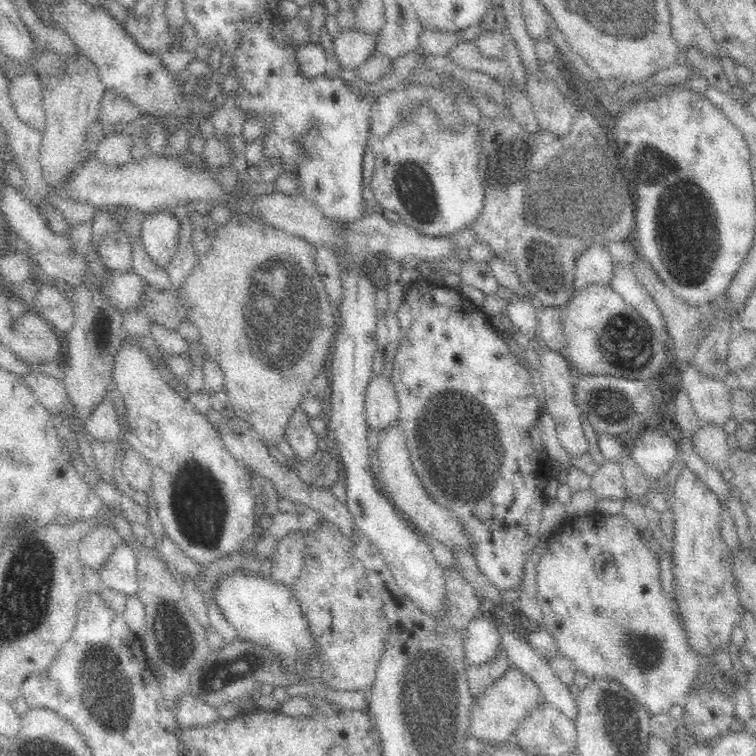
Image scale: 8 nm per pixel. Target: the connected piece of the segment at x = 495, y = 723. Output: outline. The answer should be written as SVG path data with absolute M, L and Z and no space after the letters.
M511 666L492 686L486 687L484 692L480 692L478 696L472 696L468 734L474 736L479 742L482 740L482 743L490 744L514 739L521 720L524 720L534 708L542 704L544 704L542 691L534 686L532 679Z

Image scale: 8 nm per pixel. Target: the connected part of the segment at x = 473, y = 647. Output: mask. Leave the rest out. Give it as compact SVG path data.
M487 614L468 624L464 632L463 646L467 666L481 665L496 656L501 644L501 634Z

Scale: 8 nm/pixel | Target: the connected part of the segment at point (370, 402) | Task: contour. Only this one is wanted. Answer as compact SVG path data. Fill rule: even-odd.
M372 374L364 398L364 419L370 429L380 431L396 423L399 403L390 378Z

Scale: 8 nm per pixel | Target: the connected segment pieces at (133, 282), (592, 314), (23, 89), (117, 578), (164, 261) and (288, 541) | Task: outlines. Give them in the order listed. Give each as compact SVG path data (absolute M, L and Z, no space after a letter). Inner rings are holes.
M133 270L127 273L109 272L109 285L105 294L120 310L140 306L140 294L144 292L144 281Z
M588 286L582 295L572 296L569 306L564 310L562 320L563 334L565 335L565 348L563 358L573 370L574 374L588 374L594 376L610 376L614 378L638 379L641 381L659 380L667 370L670 360L665 358L650 358L654 332L648 324L626 306L612 290L611 286ZM600 300L600 302L594 302ZM604 314L616 314L616 320L626 318L626 324L608 324ZM640 334L648 334L648 350L636 358L634 352L640 352ZM648 352L648 358L646 358Z
M23 72L8 82L8 99L20 121L31 130L45 130L43 96L39 76Z
M124 541L120 542L108 556L108 560L93 575L102 589L123 592L128 597L137 594L137 576L135 551Z
M154 213L142 217L139 237L154 264L166 269L178 248L180 221L170 213Z
M290 533L277 541L275 550L270 554L272 581L291 587L302 568L304 533Z

